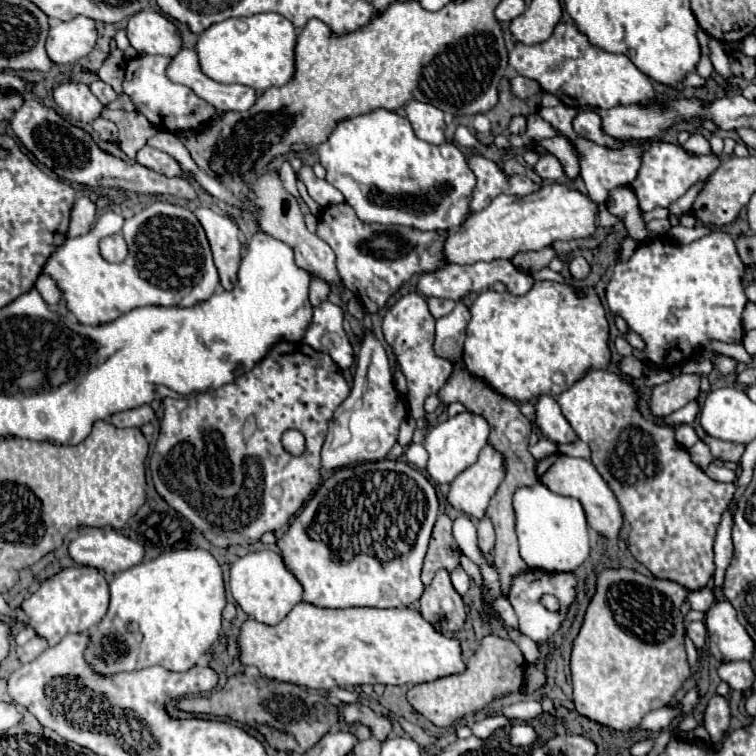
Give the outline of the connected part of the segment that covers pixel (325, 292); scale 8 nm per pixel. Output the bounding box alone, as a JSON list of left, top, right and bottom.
[309,278,329,307]

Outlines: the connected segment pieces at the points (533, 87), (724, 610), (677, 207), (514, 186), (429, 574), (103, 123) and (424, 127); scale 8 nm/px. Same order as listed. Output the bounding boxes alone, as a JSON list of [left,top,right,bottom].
[[511,76,541,100],[705,600,753,662],[669,184,701,216],[467,156,539,212],[421,510,459,586],[93,118,117,142],[405,100,445,144]]

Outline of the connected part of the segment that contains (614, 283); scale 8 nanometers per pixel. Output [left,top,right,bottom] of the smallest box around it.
[607,230,747,368]

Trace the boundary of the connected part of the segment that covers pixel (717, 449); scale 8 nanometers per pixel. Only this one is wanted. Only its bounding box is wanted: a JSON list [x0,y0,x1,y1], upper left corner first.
[701,434,745,462]

